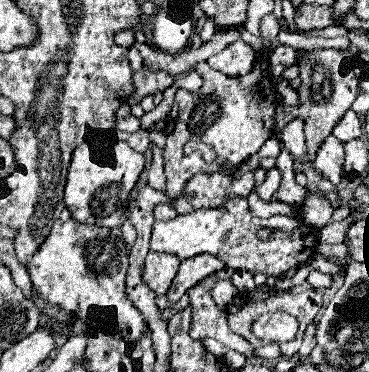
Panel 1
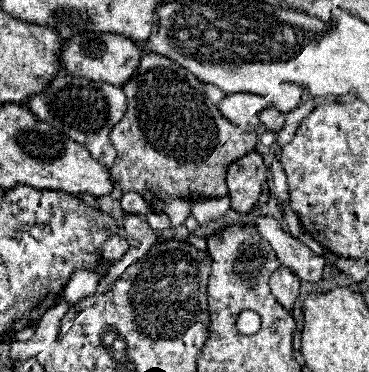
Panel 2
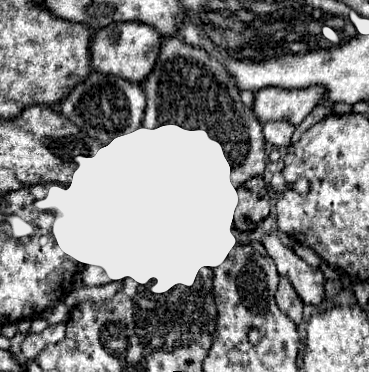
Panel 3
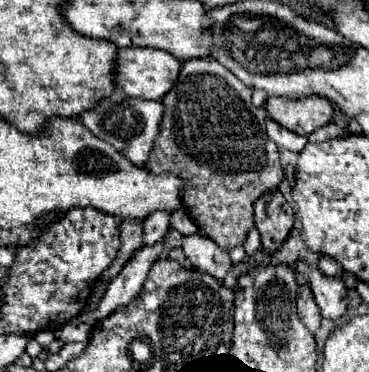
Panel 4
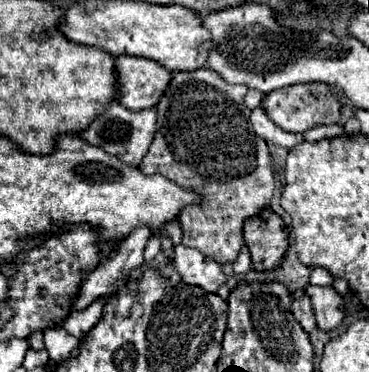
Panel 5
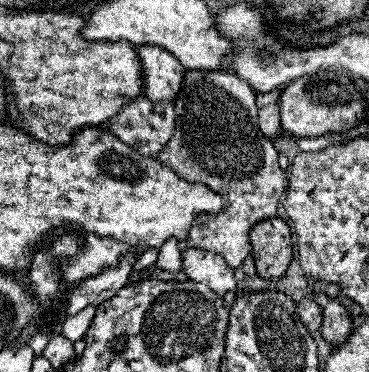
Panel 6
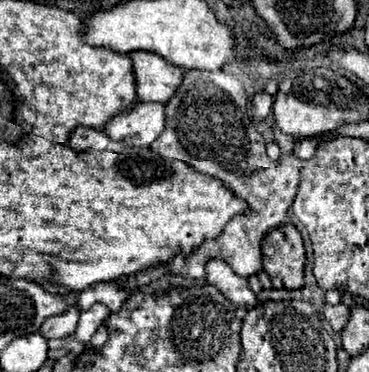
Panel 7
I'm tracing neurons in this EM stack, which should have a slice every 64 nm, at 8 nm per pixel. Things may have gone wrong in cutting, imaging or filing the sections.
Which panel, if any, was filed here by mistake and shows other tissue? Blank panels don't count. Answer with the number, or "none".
1

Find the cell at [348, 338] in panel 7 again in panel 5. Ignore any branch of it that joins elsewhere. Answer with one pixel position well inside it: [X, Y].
[329, 314]

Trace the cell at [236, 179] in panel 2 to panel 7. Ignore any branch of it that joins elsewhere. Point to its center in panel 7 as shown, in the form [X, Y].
[285, 254]

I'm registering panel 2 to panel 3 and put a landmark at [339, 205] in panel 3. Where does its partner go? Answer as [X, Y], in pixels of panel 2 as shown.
[340, 195]

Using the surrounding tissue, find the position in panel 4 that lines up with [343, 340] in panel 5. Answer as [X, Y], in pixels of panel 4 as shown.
[348, 338]

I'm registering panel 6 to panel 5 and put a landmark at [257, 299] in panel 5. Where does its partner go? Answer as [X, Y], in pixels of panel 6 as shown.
[260, 301]

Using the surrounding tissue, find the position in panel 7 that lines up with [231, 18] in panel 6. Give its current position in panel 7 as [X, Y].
[224, 15]

